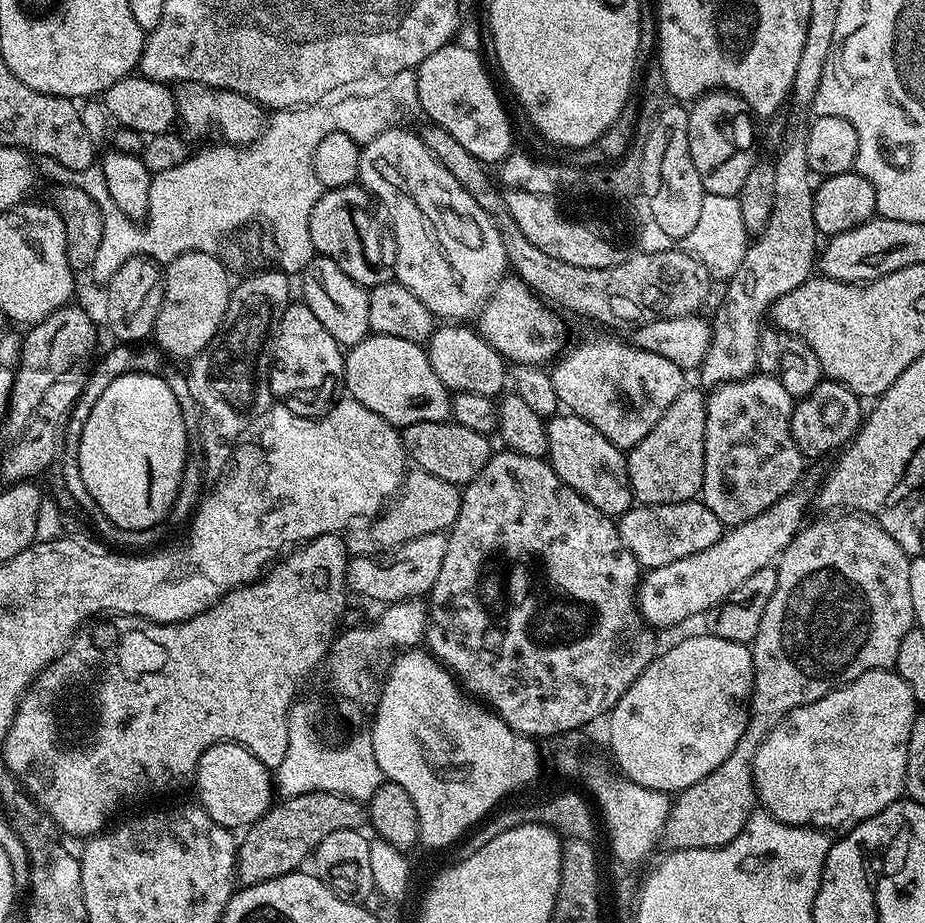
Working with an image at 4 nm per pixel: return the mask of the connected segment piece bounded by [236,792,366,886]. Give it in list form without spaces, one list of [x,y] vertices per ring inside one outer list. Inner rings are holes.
[[[307,792],[297,796],[289,796],[273,803],[268,813],[260,820],[255,820],[248,825],[245,840],[239,841],[236,850],[236,879],[241,885],[247,886],[273,880],[279,876],[285,876],[288,872],[295,872],[300,864],[309,859],[317,846],[334,830],[360,830],[366,824],[366,808],[361,801],[351,800],[349,796],[339,796],[333,792]]]

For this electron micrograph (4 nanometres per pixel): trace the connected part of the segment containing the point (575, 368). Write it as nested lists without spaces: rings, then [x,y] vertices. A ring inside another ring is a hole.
[[[592,336],[585,344],[571,348],[550,368],[557,401],[622,450],[642,442],[686,386],[685,369],[674,366],[670,358],[658,358],[658,354],[650,354],[630,342],[623,344],[612,336]]]

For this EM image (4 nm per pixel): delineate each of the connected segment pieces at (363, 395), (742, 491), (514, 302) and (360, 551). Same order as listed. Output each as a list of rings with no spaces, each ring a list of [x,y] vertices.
[[[369,334],[362,342],[347,349],[342,384],[345,389],[348,387],[347,395],[351,399],[366,406],[366,410],[374,410],[374,414],[378,414],[387,424],[400,430],[414,422],[442,422],[452,415],[452,396],[448,388],[442,386],[438,374],[434,374],[434,369],[430,367],[427,351],[419,344],[406,342],[406,338]]]
[[[753,374],[739,380],[738,382],[726,382],[722,386],[711,389],[707,393],[708,401],[706,402],[706,450],[704,451],[704,477],[702,478],[702,486],[700,487],[700,496],[702,503],[710,510],[714,510],[714,514],[718,514],[720,523],[725,526],[735,526],[746,522],[750,518],[754,518],[762,514],[764,510],[770,510],[772,506],[780,498],[791,492],[793,488],[801,483],[800,475],[804,472],[804,464],[806,457],[800,453],[798,446],[794,442],[794,434],[790,430],[790,418],[792,417],[793,398],[786,392],[779,375],[776,374]]]
[[[505,278],[492,292],[478,312],[478,331],[494,350],[498,350],[505,361],[513,365],[547,365],[565,351],[564,324],[551,312],[553,309],[532,289],[520,280]]]
[[[419,470],[409,471],[391,503],[379,513],[378,518],[369,523],[373,524],[369,528],[357,527],[347,533],[349,553],[352,556],[376,556],[380,552],[410,542],[410,538],[451,529],[452,523],[458,518],[460,494],[461,489],[457,485],[434,474]]]

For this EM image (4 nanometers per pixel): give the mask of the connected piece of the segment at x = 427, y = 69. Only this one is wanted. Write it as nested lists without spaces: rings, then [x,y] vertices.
[[[453,42],[434,50],[430,58],[423,60],[414,70],[418,84],[418,102],[421,113],[433,124],[442,126],[470,150],[486,166],[499,165],[508,153],[513,151],[513,123],[509,119],[509,109],[500,101],[480,56],[472,48]]]

